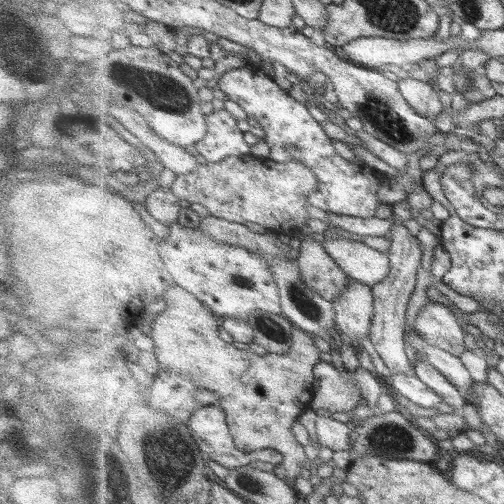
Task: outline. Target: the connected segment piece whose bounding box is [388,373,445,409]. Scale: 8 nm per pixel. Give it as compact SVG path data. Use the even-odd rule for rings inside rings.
M417 374L391 375L388 383L400 392L409 401L422 408L436 408L445 401L436 390L430 388Z

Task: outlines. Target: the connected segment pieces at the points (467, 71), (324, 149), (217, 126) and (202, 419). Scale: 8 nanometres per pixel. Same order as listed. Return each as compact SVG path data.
M458 61L453 69L455 91L464 93L470 104L492 99L498 95L494 81L488 78L485 66L472 70Z
M238 68L224 74L219 80L220 88L230 100L237 102L250 118L258 121L266 133L265 140L271 148L271 160L278 163L297 161L303 163L318 176L317 192L308 196L310 205L327 213L360 218L378 216L378 209L383 206L380 200L380 188L388 182L380 171L368 166L359 157L354 161L342 158L336 148L334 139L330 138L324 126L311 114L311 106L302 104L300 98L290 96L290 91L280 88L276 78L270 77L262 70Z
M228 110L214 111L207 116L208 135L196 145L208 163L217 164L230 157L251 155L254 147L246 142L244 132L238 128L238 118Z
M208 405L203 406L200 410L196 411L195 416L191 421L192 431L200 450L208 454L212 460L215 460L230 470L248 466L248 464L252 464L252 462L256 462L256 460L271 462L277 466L283 464L284 455L274 449L264 449L250 453L248 453L248 451L240 450L240 447L236 444L234 436L232 436L231 428L228 425L227 412L224 410L223 406Z

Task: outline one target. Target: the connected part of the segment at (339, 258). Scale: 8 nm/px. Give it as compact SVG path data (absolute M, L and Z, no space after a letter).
M326 239L323 244L336 263L358 282L374 288L390 277L391 259L388 253L378 252L353 239Z

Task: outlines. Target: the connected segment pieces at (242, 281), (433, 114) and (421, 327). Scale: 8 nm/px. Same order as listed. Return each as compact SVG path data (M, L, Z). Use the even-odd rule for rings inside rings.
M176 222L168 238L160 243L160 254L162 254L167 270L178 282L178 286L190 290L202 302L208 302L208 306L212 306L212 310L222 319L230 317L248 321L256 310L284 314L280 286L276 282L271 265L268 265L262 256L250 252L247 248L222 243L208 235L204 229L194 230L194 228L186 228L180 222Z
M409 77L400 80L399 84L404 98L420 115L430 119L437 119L444 111L444 104L440 99L442 92L436 90L432 83Z
M428 303L419 312L414 325L420 336L438 348L462 357L466 348L466 330L450 306Z

